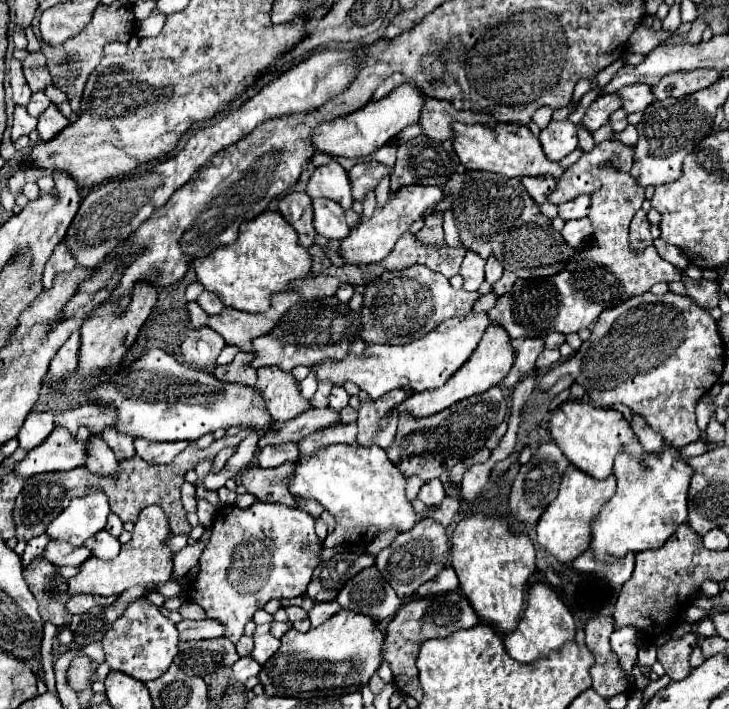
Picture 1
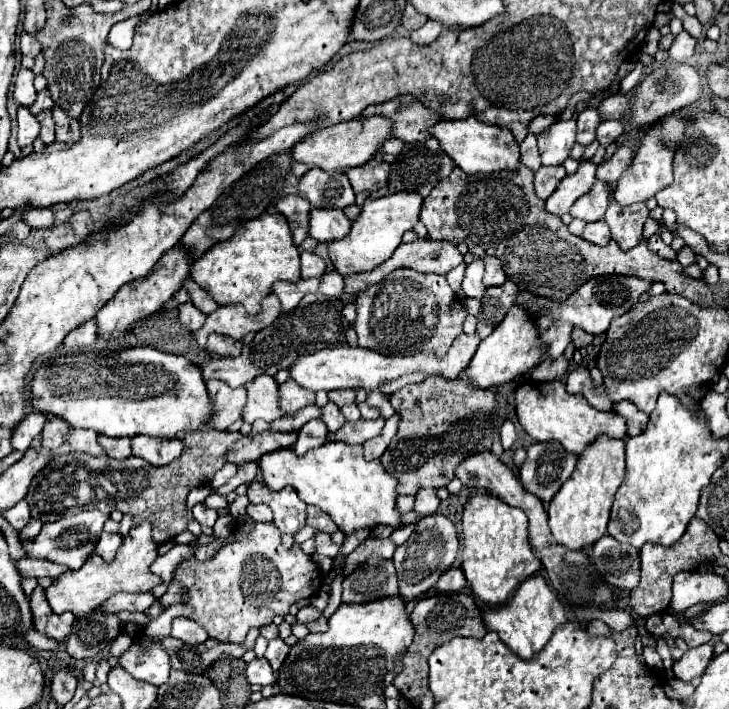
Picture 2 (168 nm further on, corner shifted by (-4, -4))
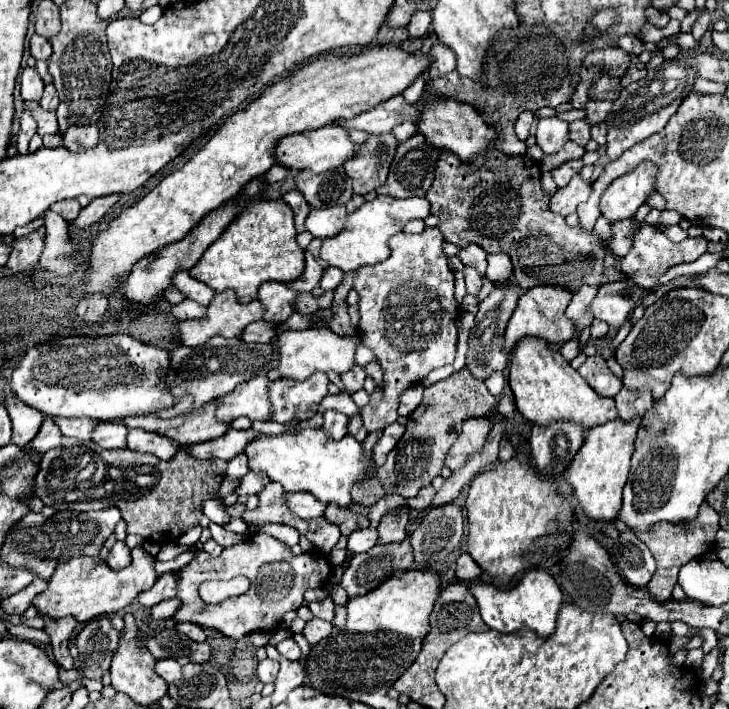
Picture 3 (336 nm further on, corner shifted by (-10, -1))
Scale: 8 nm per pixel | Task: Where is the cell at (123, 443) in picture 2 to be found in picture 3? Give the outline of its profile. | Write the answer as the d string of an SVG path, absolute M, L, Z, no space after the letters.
M99 423L93 433L93 441L103 449L125 449L129 429L123 423Z

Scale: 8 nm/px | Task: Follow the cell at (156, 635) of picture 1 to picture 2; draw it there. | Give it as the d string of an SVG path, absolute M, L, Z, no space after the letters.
M143 632L137 634L131 648L121 654L119 664L139 680L145 680L149 684L161 686L169 680L171 662L167 652L161 646L151 646L151 638Z

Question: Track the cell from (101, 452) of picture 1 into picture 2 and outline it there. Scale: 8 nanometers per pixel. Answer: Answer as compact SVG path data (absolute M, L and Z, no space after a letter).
M71 430L67 434L65 442L71 444L71 448L79 450L79 452L87 452L87 454L93 454L93 456L103 454L103 450L97 442L97 434L93 430Z

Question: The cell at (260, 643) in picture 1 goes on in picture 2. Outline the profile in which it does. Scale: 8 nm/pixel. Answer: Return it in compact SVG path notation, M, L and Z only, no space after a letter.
M275 638L275 640L269 642L267 652L265 652L265 658L269 660L269 664L271 664L273 670L279 670L279 668L281 668L281 664L285 662L289 650L291 650L291 648L289 648L281 638Z

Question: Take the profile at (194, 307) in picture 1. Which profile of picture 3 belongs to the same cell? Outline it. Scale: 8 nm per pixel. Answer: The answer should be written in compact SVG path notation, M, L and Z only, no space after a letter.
M185 299L183 303L175 305L173 307L173 315L179 319L179 321L185 321L185 319L201 319L203 315L207 313L207 307L191 301L191 299Z

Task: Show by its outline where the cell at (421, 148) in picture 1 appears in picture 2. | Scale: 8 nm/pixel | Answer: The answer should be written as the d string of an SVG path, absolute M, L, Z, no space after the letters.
M427 138L425 142L405 144L401 154L395 158L393 170L389 174L389 184L385 188L373 192L371 196L377 198L377 196L389 196L389 194L397 194L397 192L417 192L425 198L439 180L443 180L451 174L453 166L455 166L455 162L445 152L441 152L439 142L435 138Z

